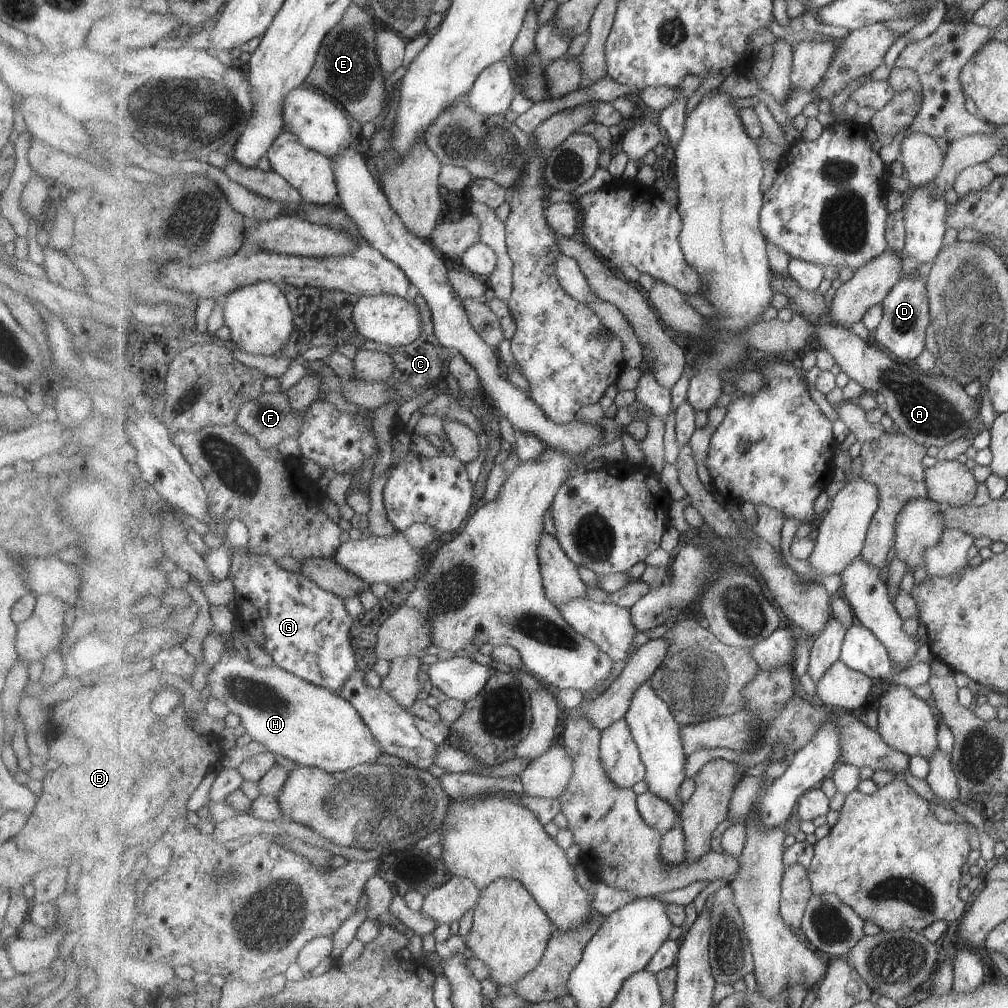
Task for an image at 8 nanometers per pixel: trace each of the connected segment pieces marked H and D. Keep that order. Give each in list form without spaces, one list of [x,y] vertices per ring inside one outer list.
[[[235,648],[225,650],[219,662],[209,667],[206,693],[225,702],[229,710],[239,716],[247,734],[259,742],[274,755],[280,754],[291,759],[297,765],[317,767],[331,774],[350,771],[360,764],[377,764],[377,758],[383,754],[381,744],[373,736],[371,728],[365,724],[361,713],[339,693],[325,687],[311,684],[292,672],[275,666],[259,668],[252,661],[239,656]]]
[[[907,272],[883,300],[884,315],[875,329],[875,342],[887,348],[892,356],[901,360],[916,360],[927,348],[928,327],[931,326],[932,312],[929,300],[928,278],[918,272]]]

